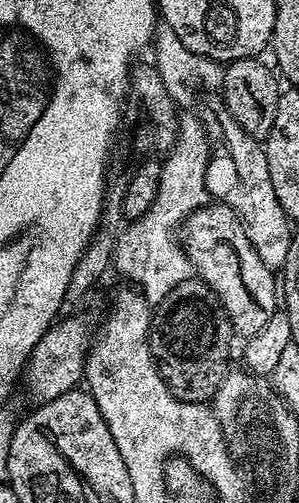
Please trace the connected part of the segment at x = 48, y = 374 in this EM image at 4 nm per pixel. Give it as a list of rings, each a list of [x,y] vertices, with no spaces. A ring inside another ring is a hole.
[[[74,316],[54,322],[47,328],[47,332],[43,332],[39,344],[35,344],[23,371],[25,394],[33,401],[34,407],[55,400],[82,385],[85,355],[89,353],[91,345],[91,326],[89,330],[88,324],[79,319],[80,317]]]

